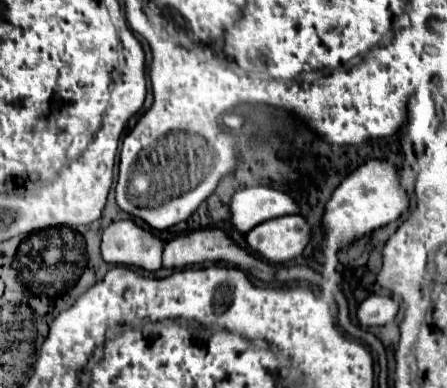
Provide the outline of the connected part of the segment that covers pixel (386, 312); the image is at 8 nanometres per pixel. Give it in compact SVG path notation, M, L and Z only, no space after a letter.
M370 295L358 307L358 321L364 327L380 327L394 321L398 303L388 295Z

